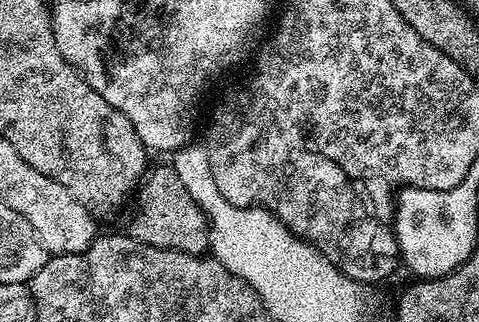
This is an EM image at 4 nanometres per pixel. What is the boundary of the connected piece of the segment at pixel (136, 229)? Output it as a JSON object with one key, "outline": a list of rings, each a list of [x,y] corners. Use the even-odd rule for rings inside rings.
{"outline":[[[172,164],[157,165],[146,172],[140,185],[135,189],[137,210],[128,232],[136,241],[147,243],[160,249],[174,249],[180,253],[204,254],[209,249],[209,226],[205,213],[183,187],[179,175],[175,175]]]}

